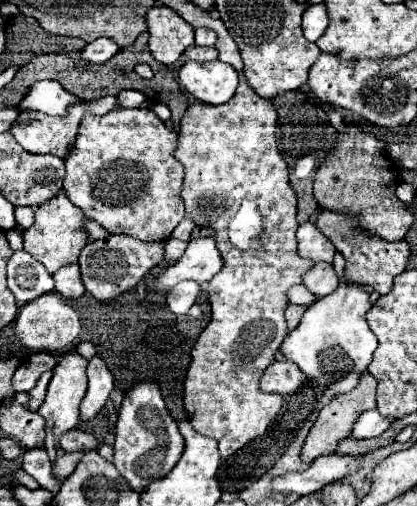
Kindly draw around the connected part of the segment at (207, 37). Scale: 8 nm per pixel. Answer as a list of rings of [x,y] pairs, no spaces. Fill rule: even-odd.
[[[197,27],[197,29],[195,29],[195,43],[197,43],[197,45],[211,47],[211,45],[215,45],[215,41],[217,41],[215,31],[211,31],[211,29],[207,29],[207,27]]]

